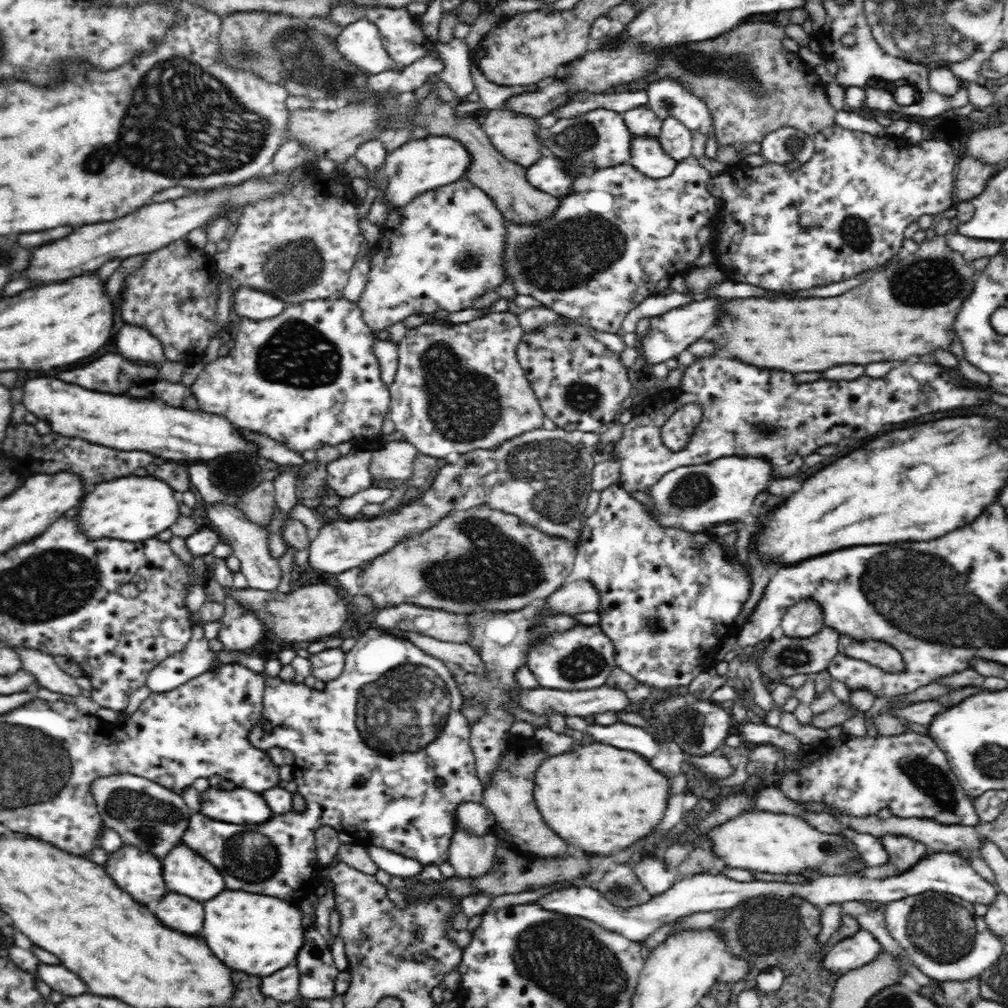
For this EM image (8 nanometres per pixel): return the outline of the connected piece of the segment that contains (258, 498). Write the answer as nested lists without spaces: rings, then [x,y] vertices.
[[[261,482],[246,494],[239,494],[235,505],[244,512],[248,520],[260,527],[268,528],[276,511],[275,483]]]

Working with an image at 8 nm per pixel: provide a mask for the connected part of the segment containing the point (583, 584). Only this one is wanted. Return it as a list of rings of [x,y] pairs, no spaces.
[[[576,580],[560,587],[558,592],[548,596],[542,604],[553,614],[572,614],[598,612],[602,604],[600,591],[589,580]]]

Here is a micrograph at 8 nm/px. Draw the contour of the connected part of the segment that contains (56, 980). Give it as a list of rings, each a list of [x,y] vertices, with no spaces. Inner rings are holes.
[[[40,963],[37,976],[39,976],[40,980],[44,980],[50,988],[60,992],[64,997],[86,994],[86,984],[82,984],[82,980],[78,980],[78,976],[74,972],[62,968],[62,966]]]

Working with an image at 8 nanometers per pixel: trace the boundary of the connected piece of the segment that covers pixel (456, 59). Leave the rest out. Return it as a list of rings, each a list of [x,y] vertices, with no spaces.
[[[453,37],[448,44],[442,44],[440,41],[434,42],[432,54],[438,55],[444,69],[438,73],[439,79],[442,79],[456,95],[457,99],[468,101],[476,89],[471,76],[471,57],[466,44],[462,39]]]

